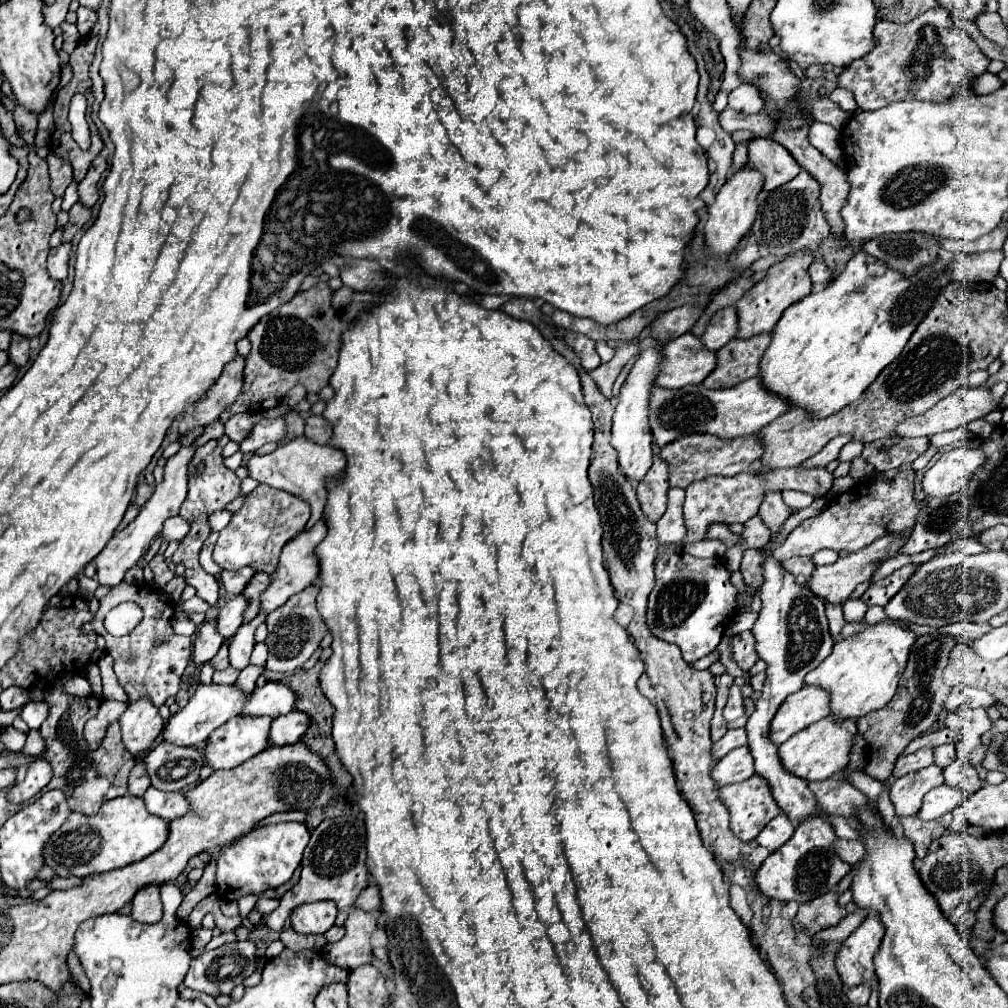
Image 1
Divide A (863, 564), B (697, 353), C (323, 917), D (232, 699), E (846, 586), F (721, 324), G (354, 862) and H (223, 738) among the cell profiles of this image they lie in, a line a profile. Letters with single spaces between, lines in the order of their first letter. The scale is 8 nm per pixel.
A E
B
C
D
F
G
H

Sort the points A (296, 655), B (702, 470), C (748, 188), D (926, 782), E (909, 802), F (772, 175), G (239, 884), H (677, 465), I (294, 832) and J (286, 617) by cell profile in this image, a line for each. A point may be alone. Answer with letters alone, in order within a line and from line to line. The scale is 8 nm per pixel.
A J
B H
C
D E
F
G I

